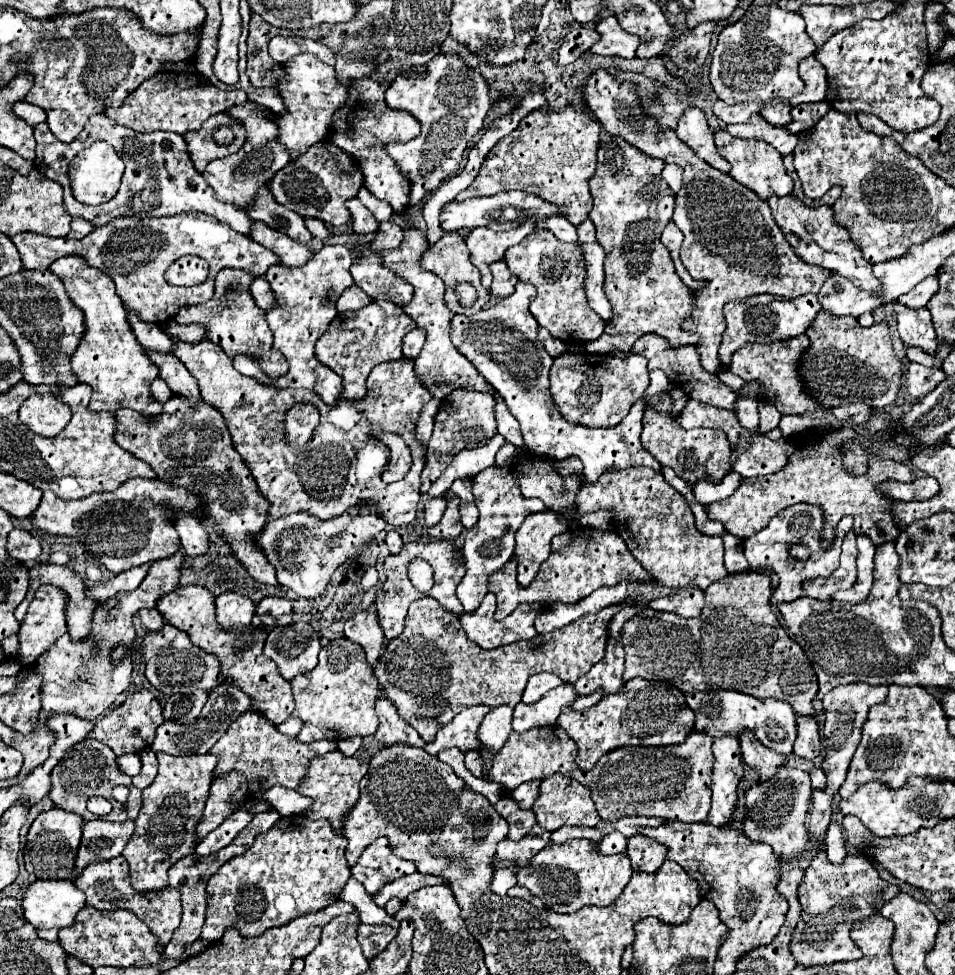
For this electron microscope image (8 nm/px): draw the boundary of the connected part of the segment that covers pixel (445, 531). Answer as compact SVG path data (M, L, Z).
M457 495L447 497L446 512L436 526L427 530L431 538L437 540L453 541L462 531L459 515L459 497Z

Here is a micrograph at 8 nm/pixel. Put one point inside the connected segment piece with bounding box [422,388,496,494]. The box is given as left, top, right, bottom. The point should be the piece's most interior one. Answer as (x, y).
(466, 419)

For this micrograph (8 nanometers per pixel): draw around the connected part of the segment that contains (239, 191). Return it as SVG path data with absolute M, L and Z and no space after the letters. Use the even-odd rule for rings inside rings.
M246 102L242 106L234 106L228 110L230 116L234 116L236 120L240 120L246 126L248 132L248 140L244 144L244 148L232 156L220 158L220 160L212 160L206 170L204 170L204 180L214 188L214 192L218 194L218 198L222 202L230 202L240 210L246 210L246 206L254 200L258 186L262 186L266 180L270 180L280 168L284 168L290 160L288 150L276 140L278 134L278 126L274 124L274 120L264 118L264 114L268 114L268 108L258 106L254 102Z

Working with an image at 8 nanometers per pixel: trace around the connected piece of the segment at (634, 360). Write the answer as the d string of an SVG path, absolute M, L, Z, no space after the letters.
M562 354L550 370L550 394L562 418L586 428L612 428L630 412L632 404L648 388L648 368L644 356L630 354L620 360L610 354Z

